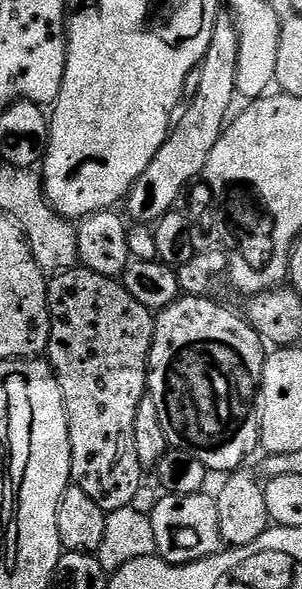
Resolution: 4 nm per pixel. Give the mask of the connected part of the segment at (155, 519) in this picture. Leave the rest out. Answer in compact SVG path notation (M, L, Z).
M210 492L193 495L160 496L155 510L149 516L153 523L153 536L157 539L157 556L169 565L188 565L220 552L223 540L217 523L217 503Z

